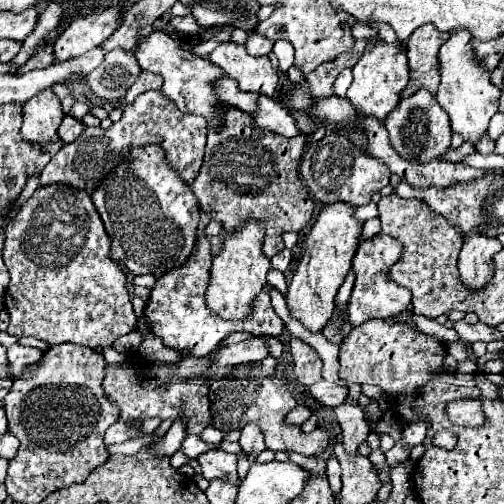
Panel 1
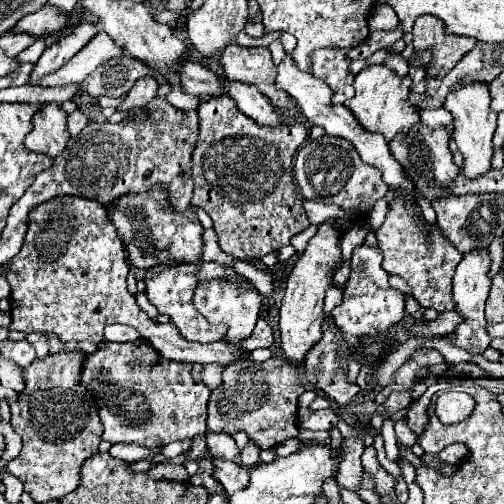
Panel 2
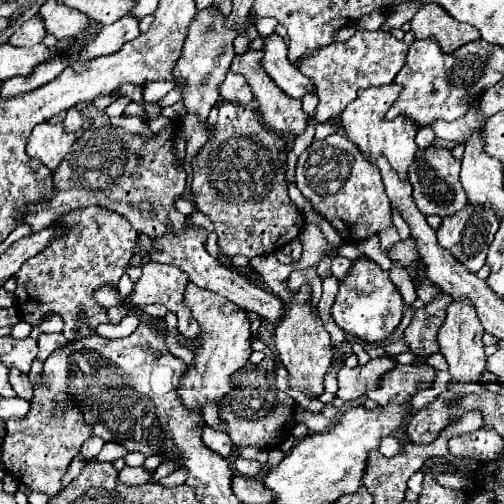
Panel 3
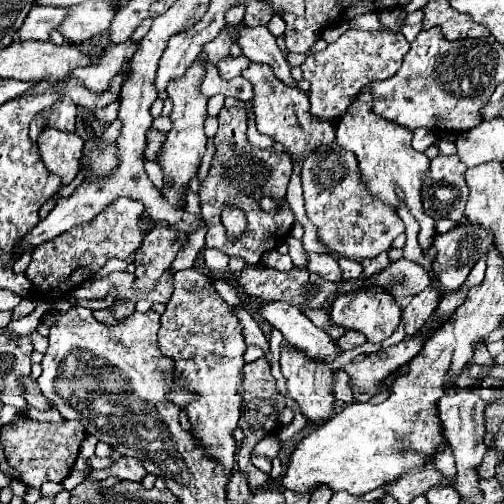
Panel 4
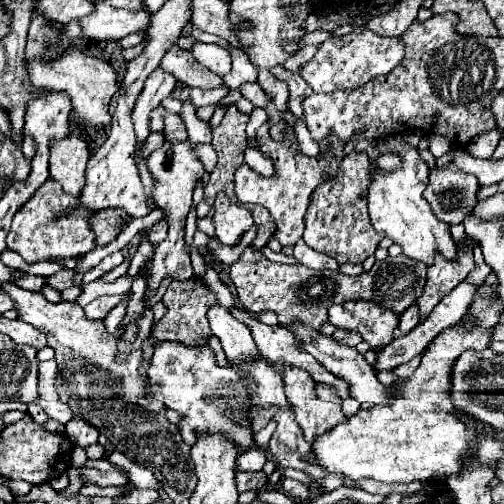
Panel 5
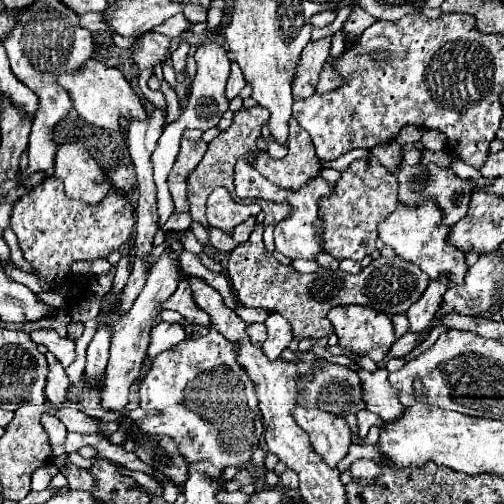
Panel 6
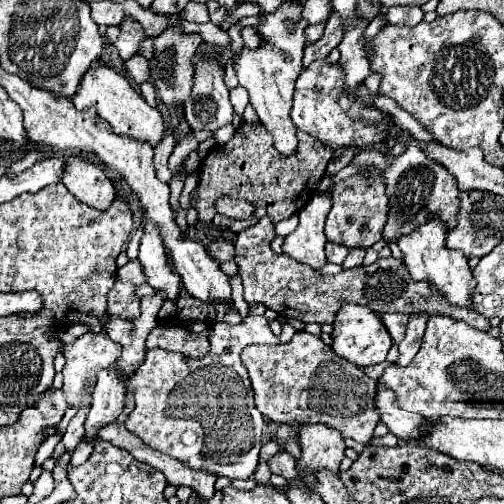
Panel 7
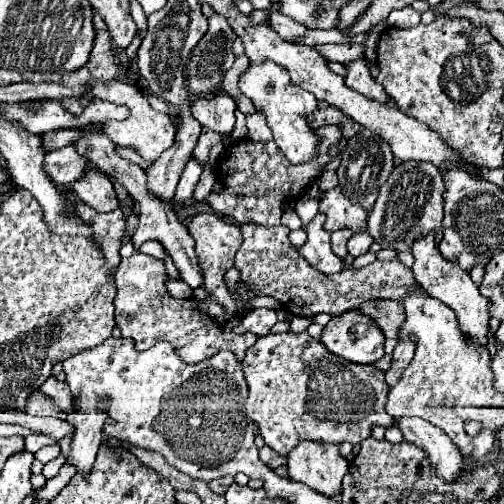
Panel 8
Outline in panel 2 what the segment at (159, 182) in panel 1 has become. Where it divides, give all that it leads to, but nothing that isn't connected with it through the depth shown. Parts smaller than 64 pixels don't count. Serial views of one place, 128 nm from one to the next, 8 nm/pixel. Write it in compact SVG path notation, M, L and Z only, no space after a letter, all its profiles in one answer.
M160 184L156 188L150 188L140 194L124 194L122 198L116 198L112 204L108 204L108 218L118 230L118 236L128 252L128 260L132 268L138 270L150 270L158 264L164 264L168 260L184 260L188 264L198 264L202 266L200 280L210 280L210 278L226 278L226 280L236 280L242 282L244 278L238 276L232 268L224 268L220 264L208 264L200 258L202 254L202 232L204 228L198 222L196 210L188 208L184 212L174 212L170 210L170 200L168 200L168 190L164 190Z

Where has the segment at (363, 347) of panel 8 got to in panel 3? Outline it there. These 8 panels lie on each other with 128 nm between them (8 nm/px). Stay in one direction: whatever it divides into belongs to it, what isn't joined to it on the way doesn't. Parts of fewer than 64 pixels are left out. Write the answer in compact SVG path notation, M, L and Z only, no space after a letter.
M358 258L352 262L346 278L340 282L338 296L332 306L332 318L334 322L350 336L356 336L364 342L382 342L390 338L394 328L400 324L404 312L404 300L398 292L398 288L388 278L388 272L384 272L374 260L370 258Z

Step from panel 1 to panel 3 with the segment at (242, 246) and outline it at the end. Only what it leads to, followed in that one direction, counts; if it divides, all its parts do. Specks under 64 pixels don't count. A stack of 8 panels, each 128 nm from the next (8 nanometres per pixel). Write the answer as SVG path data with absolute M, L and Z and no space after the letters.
M190 282L186 286L184 302L192 310L192 316L198 320L198 324L204 332L200 338L196 338L202 342L202 346L194 352L194 356L196 356L194 366L188 368L188 372L182 378L180 388L178 388L178 394L184 402L184 406L190 410L196 410L196 408L202 408L204 402L208 402L208 400L214 404L220 404L222 396L232 390L230 376L232 376L232 372L240 370L248 362L252 334L250 334L248 312L244 308L240 308L238 304L224 300L224 296L218 296L210 290L202 290Z

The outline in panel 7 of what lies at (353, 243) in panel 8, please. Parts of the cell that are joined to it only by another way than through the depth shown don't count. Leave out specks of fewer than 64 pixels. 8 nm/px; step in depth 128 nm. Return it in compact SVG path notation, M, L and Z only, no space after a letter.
M352 248L352 250L350 250L350 254L346 256L346 260L344 260L342 268L344 268L344 270L348 270L348 268L354 268L354 266L360 266L360 264L362 264L362 260L364 260L364 254L366 254L366 250L364 250L364 248Z

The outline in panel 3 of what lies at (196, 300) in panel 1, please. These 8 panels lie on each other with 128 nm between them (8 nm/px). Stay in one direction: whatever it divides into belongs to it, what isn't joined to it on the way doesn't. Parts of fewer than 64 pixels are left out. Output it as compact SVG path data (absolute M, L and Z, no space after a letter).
M146 262L142 278L134 284L134 294L128 298L132 306L142 304L164 304L170 312L178 316L180 332L186 338L200 336L200 326L192 318L190 308L184 304L184 288L188 286L188 276L180 272L180 268L172 268L168 264Z

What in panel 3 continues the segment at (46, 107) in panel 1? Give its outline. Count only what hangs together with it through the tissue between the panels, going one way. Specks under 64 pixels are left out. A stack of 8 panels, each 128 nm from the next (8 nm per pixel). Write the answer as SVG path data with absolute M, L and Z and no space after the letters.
M44 122L30 132L26 152L28 156L42 160L50 170L54 170L74 142L76 134L66 134L62 124Z

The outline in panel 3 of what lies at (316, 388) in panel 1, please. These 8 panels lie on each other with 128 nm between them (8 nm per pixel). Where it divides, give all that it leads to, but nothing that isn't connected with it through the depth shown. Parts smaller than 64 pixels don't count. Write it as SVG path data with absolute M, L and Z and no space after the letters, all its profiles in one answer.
M376 358L376 360L370 360L366 366L356 366L352 370L342 366L336 376L338 378L336 398L350 402L364 396L366 392L378 388L380 378L394 366L396 364L392 358Z

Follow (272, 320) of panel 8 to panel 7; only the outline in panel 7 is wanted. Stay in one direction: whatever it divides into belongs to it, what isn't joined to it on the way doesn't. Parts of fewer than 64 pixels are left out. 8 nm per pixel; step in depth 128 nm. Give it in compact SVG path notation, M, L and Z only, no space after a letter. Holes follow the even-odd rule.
M248 316L240 324L232 326L226 322L216 322L212 332L208 334L210 350L206 356L188 360L178 352L166 350L148 350L144 364L136 370L136 374L128 380L128 388L136 390L136 408L130 412L128 420L124 422L126 428L142 438L154 450L160 450L194 470L206 470L218 476L226 476L230 480L236 478L250 478L258 466L258 452L260 452L260 438L262 438L262 414L254 406L252 384L248 372L240 360L242 348L254 342L270 342L278 344L278 338L272 334L268 320L264 316ZM88 332L78 340L66 344L62 348L66 366L62 370L64 376L64 396L70 406L80 408L84 404L82 392L88 384L96 382L96 374L102 368L114 366L120 356L120 346L104 332Z

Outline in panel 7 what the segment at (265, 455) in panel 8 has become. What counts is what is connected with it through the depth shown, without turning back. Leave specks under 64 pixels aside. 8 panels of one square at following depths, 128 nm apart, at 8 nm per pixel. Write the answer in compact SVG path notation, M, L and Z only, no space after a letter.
M280 452L272 460L268 460L268 466L270 466L270 470L274 474L284 476L286 480L294 480L296 478L296 460L286 452Z

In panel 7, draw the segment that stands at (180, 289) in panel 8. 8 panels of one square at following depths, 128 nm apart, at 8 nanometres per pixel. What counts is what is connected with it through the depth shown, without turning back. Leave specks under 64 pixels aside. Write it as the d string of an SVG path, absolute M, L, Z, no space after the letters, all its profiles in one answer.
M156 224L144 226L144 236L140 240L140 264L146 276L146 282L152 288L160 288L168 294L170 300L174 300L182 288L182 280L170 272L166 262L166 252L160 240L160 232L156 232Z

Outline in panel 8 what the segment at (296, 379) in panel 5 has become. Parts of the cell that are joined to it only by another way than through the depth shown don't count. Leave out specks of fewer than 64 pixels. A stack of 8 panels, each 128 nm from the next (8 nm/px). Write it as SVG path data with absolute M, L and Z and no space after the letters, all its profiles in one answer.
M302 440L288 454L288 474L312 490L334 498L340 494L340 482L348 474L348 460L340 454L338 444L320 444Z

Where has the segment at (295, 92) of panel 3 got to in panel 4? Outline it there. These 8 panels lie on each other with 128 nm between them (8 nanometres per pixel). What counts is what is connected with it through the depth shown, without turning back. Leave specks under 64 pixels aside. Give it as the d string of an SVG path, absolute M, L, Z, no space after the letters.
M266 26L240 28L240 36L236 42L242 46L242 54L246 54L252 62L272 66L272 72L280 82L296 86L296 80L292 78L290 66L284 58L284 52L278 48L276 38L270 34Z

